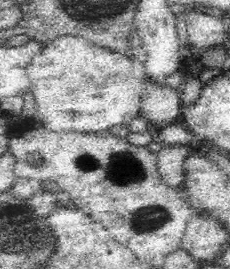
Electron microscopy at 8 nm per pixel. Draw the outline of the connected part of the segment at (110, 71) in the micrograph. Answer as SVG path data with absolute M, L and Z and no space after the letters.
M61 36L45 43L43 53L31 60L26 72L36 108L47 108L53 112L59 110L69 114L95 112L97 120L103 124L101 130L93 132L107 132L113 126L119 126L125 120L141 115L141 79L137 79L133 74L133 64L131 58L97 48L83 37Z

